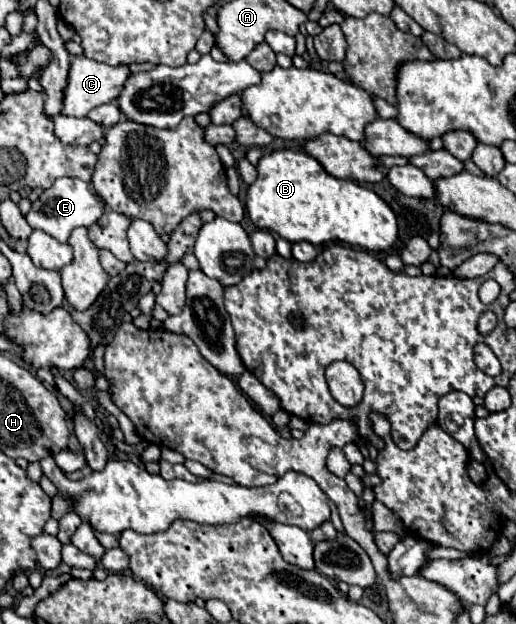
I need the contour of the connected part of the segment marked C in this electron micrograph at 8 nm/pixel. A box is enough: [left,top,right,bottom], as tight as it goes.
[62,55,130,117]

